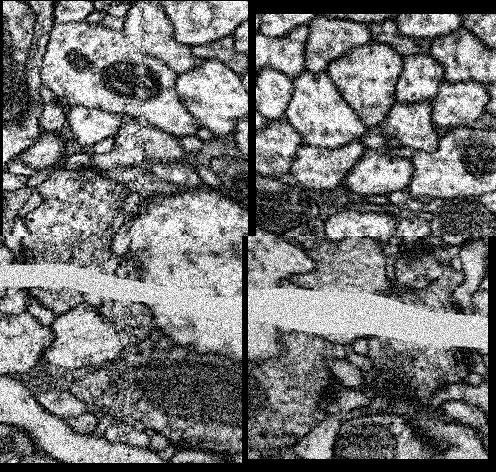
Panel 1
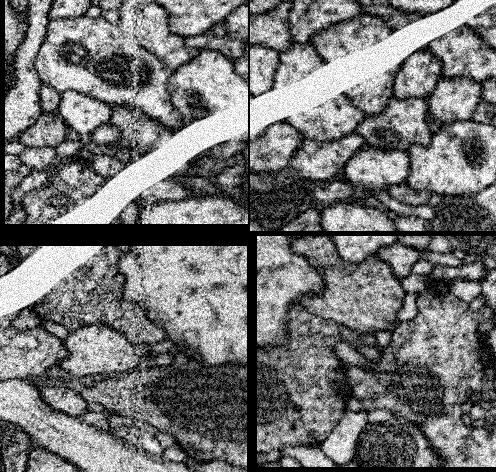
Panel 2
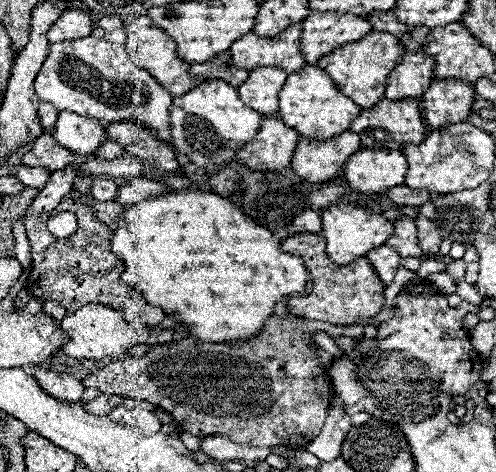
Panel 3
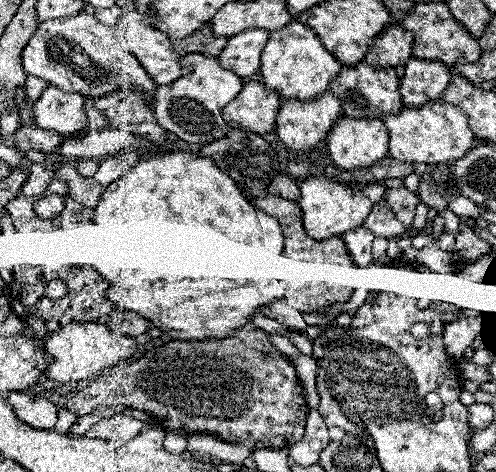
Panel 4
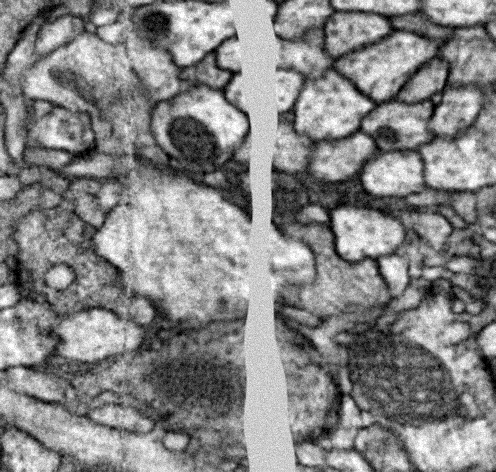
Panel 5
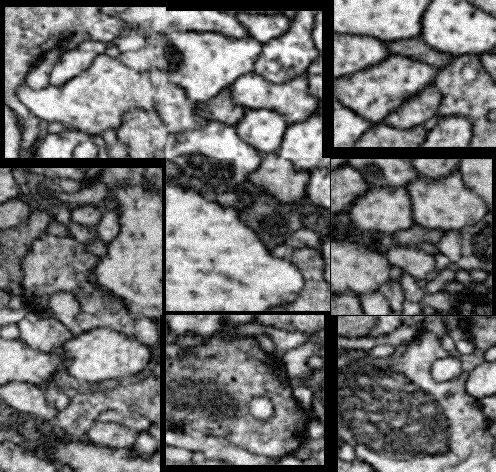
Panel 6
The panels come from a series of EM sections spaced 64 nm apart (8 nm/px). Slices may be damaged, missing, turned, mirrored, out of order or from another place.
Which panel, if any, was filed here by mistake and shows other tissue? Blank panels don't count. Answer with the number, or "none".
none

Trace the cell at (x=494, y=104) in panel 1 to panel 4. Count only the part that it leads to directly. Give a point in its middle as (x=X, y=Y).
(x=493, y=65)

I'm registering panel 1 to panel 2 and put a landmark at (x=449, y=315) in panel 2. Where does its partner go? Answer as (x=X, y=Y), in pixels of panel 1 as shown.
(x=426, y=280)

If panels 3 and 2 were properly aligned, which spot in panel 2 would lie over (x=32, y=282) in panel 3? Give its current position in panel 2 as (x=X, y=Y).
(x=38, y=306)

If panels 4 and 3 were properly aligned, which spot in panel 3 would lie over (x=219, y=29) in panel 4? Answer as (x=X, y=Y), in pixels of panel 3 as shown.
(x=238, y=60)

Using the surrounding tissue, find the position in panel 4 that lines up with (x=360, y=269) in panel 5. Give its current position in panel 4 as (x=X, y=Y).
(x=325, y=247)

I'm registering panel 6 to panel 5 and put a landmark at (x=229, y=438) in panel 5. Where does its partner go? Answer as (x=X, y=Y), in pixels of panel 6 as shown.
(x=234, y=455)

